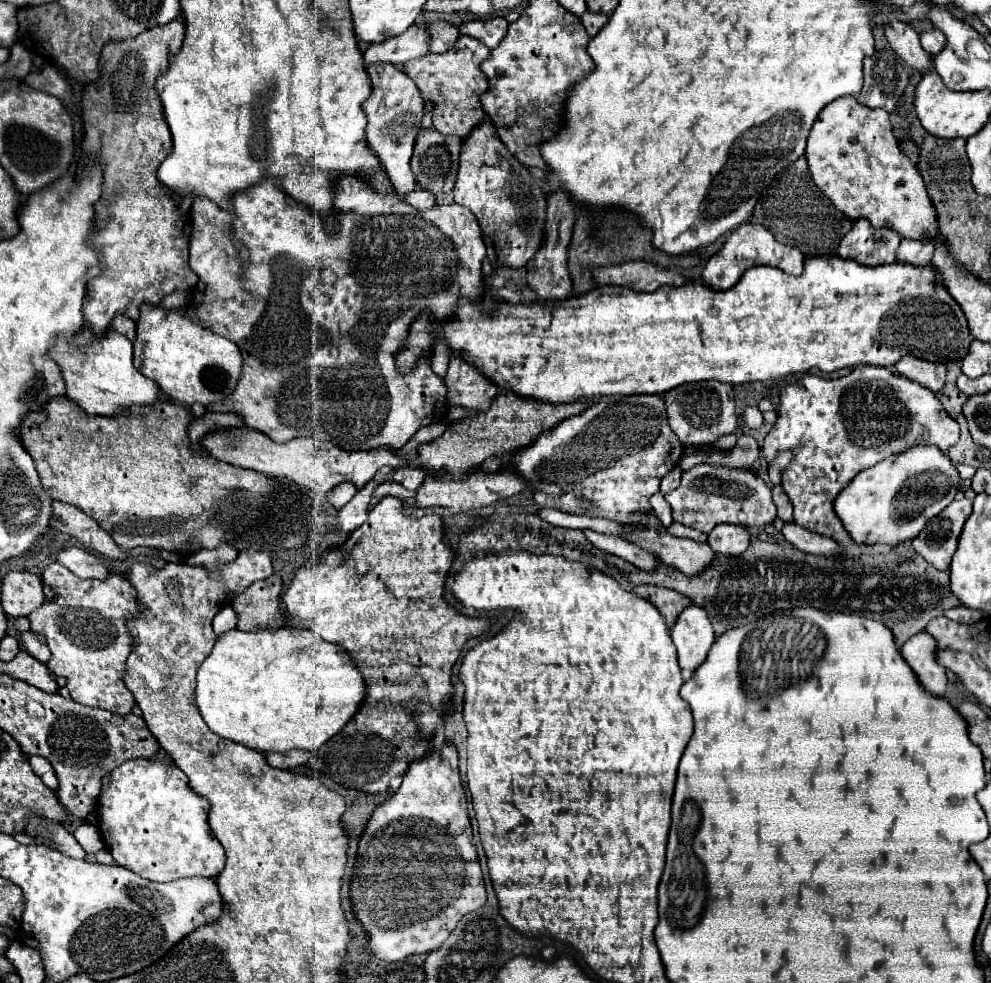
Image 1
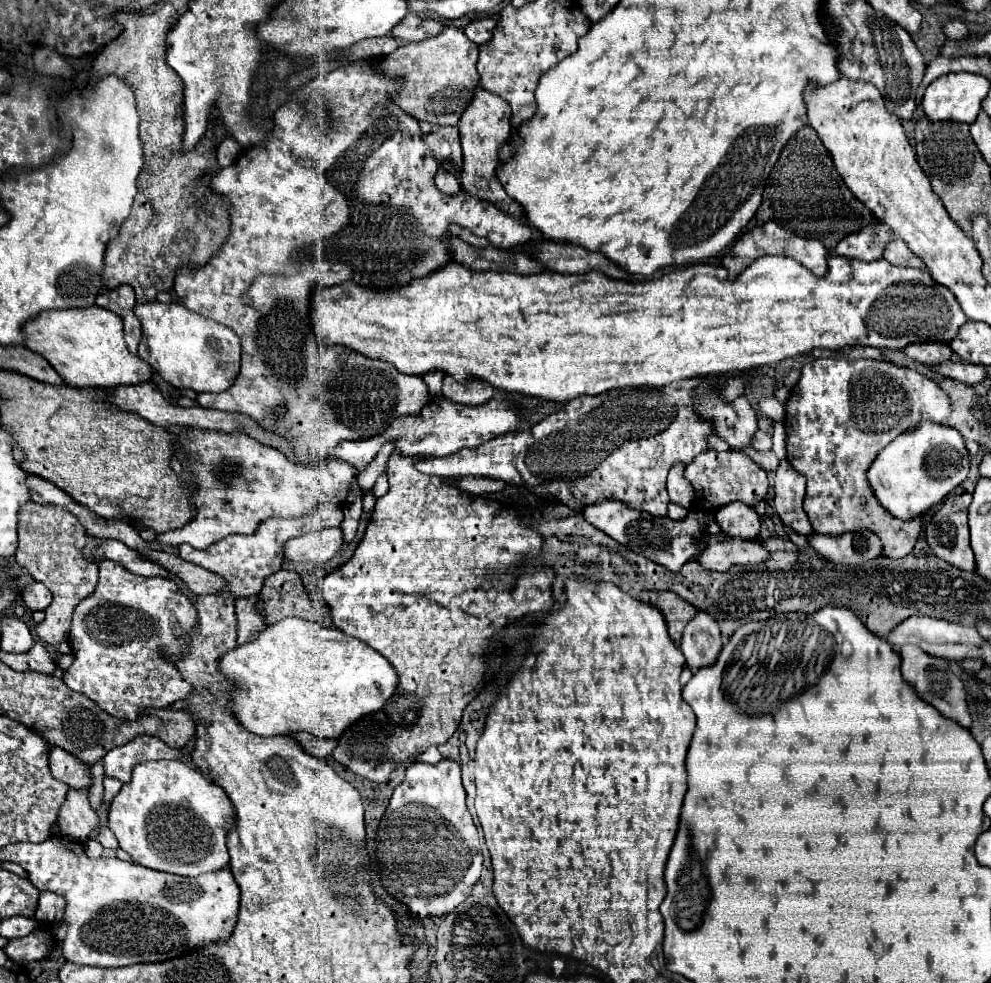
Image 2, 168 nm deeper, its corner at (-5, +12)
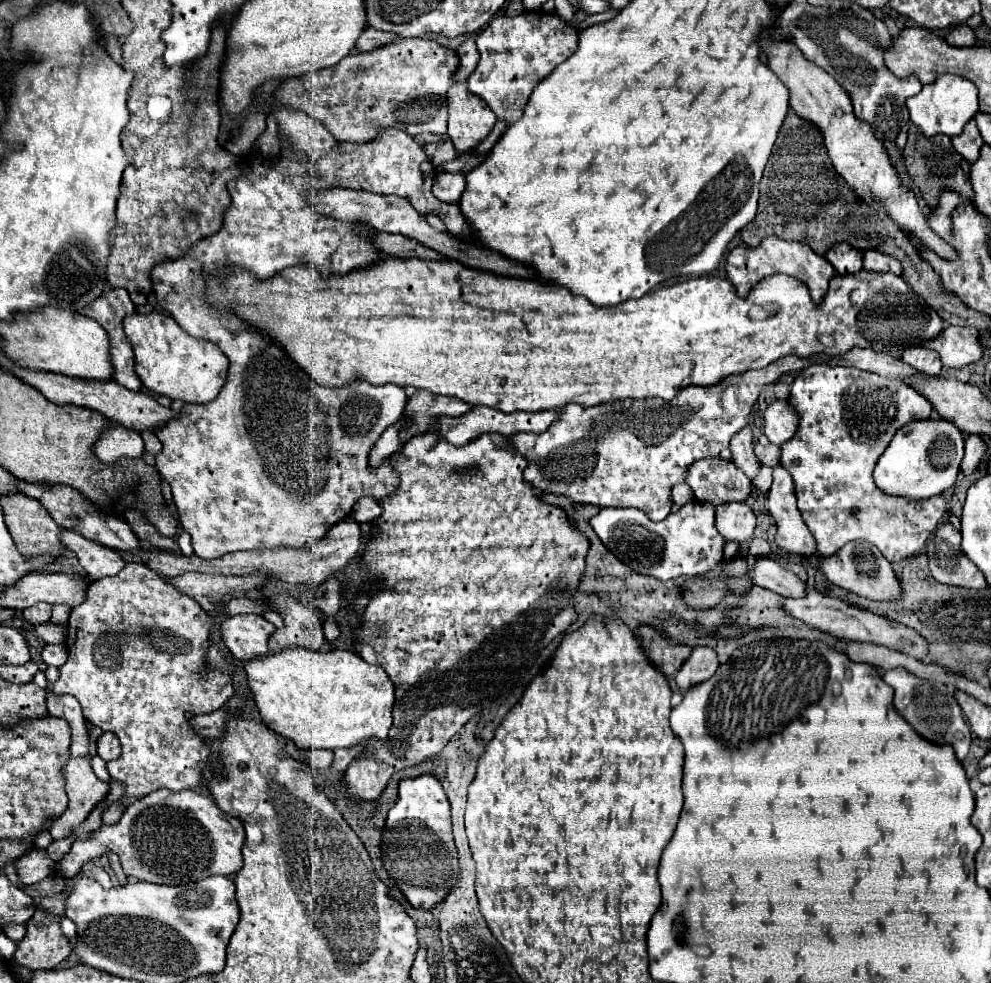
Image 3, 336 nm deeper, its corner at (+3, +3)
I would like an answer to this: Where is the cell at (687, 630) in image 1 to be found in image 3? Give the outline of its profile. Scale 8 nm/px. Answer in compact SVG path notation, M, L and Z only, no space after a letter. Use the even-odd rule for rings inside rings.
M695 647L689 659L683 663L681 671L675 675L675 683L681 693L689 691L691 687L711 679L719 667L717 653L709 647Z

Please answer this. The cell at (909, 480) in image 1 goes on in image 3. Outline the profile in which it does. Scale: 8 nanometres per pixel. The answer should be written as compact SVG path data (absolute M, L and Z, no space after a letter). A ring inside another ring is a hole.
M921 419L901 427L885 453L881 455L873 477L877 487L889 495L903 495L909 499L927 499L943 493L957 481L963 459L963 433L945 419Z

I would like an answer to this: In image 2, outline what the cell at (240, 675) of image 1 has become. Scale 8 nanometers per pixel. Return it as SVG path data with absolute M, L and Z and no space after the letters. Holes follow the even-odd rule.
M283 618L279 620L277 624L269 624L265 626L263 630L259 630L255 634L255 638L251 638L249 642L245 644L237 644L233 650L225 652L219 660L217 660L217 670L219 674L225 678L225 682L229 682L231 690L229 690L229 708L231 708L231 714L241 722L241 726L253 734L259 734L259 736L291 736L295 732L309 732L313 736L319 736L319 738L337 738L341 736L341 732L353 724L355 720L359 720L361 716L367 716L371 712L379 712L383 708L383 704L393 696L395 692L395 686L397 686L397 676L395 676L395 670L393 666L379 654L375 652L371 646L367 646L365 642L353 638L353 636L347 636L343 634L341 630L337 628L325 628L321 626L319 622L309 622L309 620L301 620L301 618Z

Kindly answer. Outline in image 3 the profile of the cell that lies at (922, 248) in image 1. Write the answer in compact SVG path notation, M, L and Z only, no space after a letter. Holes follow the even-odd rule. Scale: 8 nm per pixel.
M865 251L863 253L863 269L865 271L891 271L895 275L901 275L901 265L895 259L889 259L887 255L881 255L879 251Z

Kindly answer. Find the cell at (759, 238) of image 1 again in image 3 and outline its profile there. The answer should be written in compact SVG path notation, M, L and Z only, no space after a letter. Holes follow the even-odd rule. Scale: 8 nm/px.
M779 237L765 239L757 249L735 247L727 257L727 277L729 277L731 285L737 289L739 297L747 297L755 283L759 283L761 279L765 279L769 275L777 275L777 273L795 277L801 283L805 283L811 293L811 299L815 303L821 303L821 299L825 297L825 293L829 289L829 281L837 275L837 271L831 267L831 263L825 257L813 253L813 249L807 247L805 243L783 241Z

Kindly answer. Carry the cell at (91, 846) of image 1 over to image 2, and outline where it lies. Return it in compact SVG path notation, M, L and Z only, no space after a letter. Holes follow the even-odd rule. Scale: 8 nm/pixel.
M99 828L95 840L101 840L103 848L111 848L111 850L119 848L119 844L117 844L117 840L115 840L115 836L113 836L113 832L109 828Z

